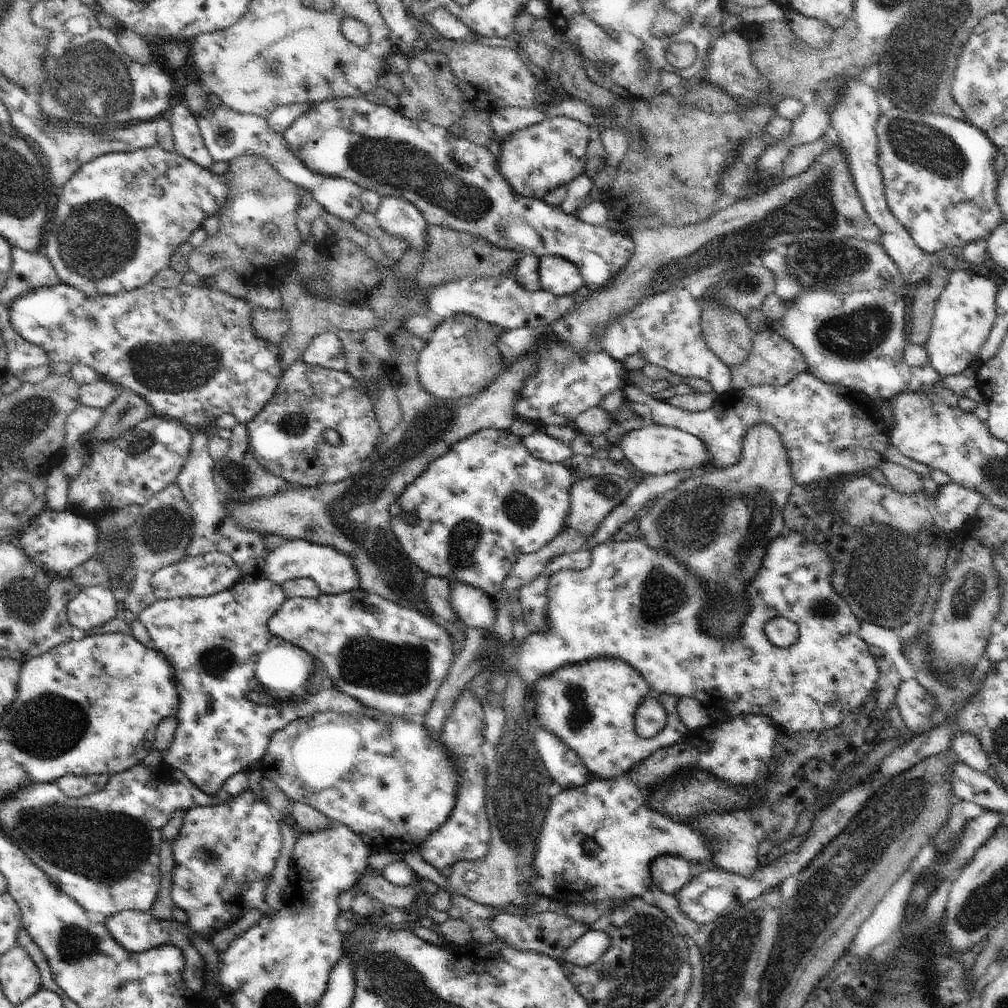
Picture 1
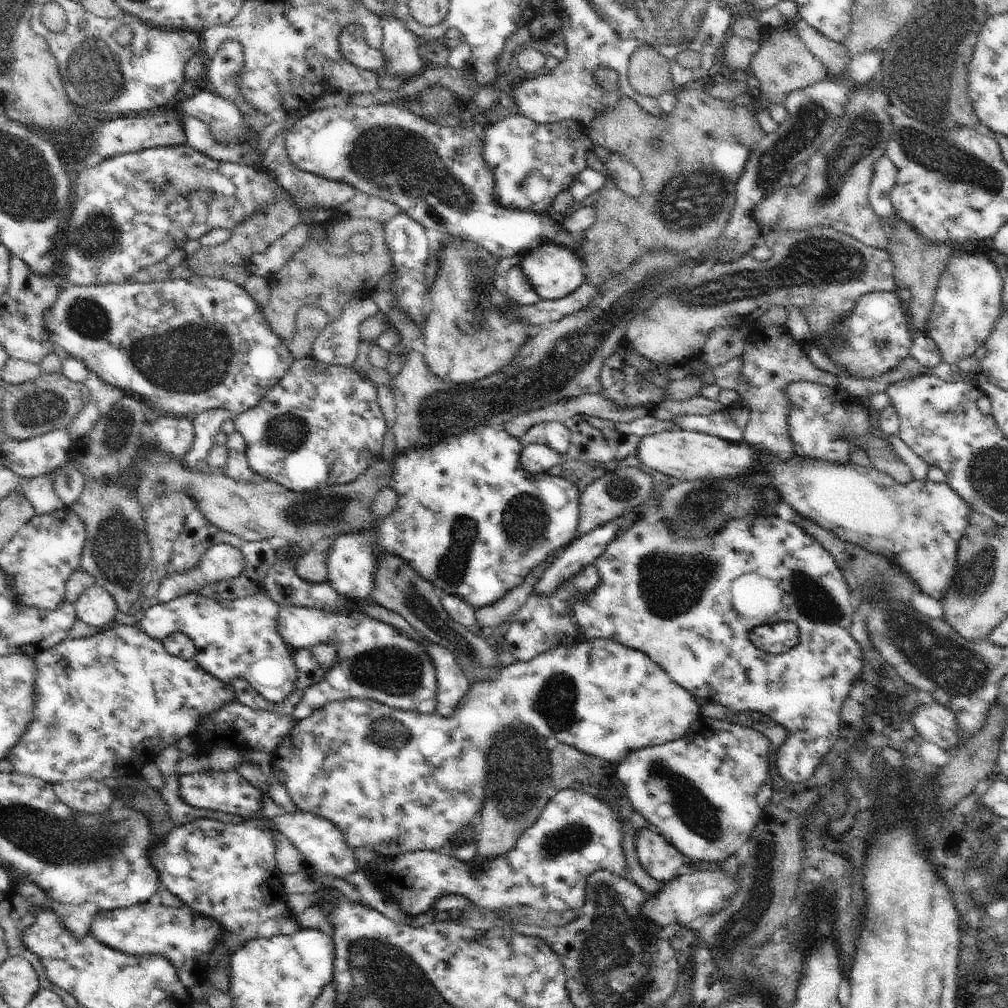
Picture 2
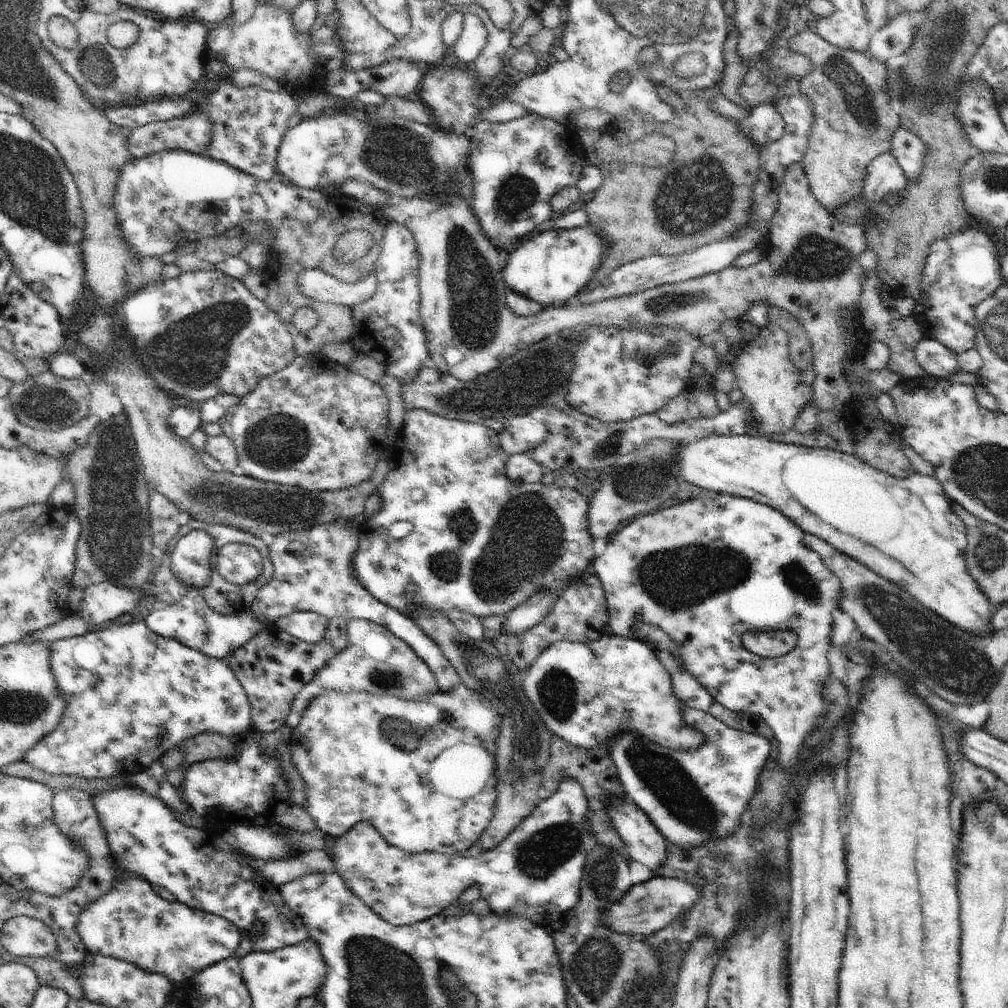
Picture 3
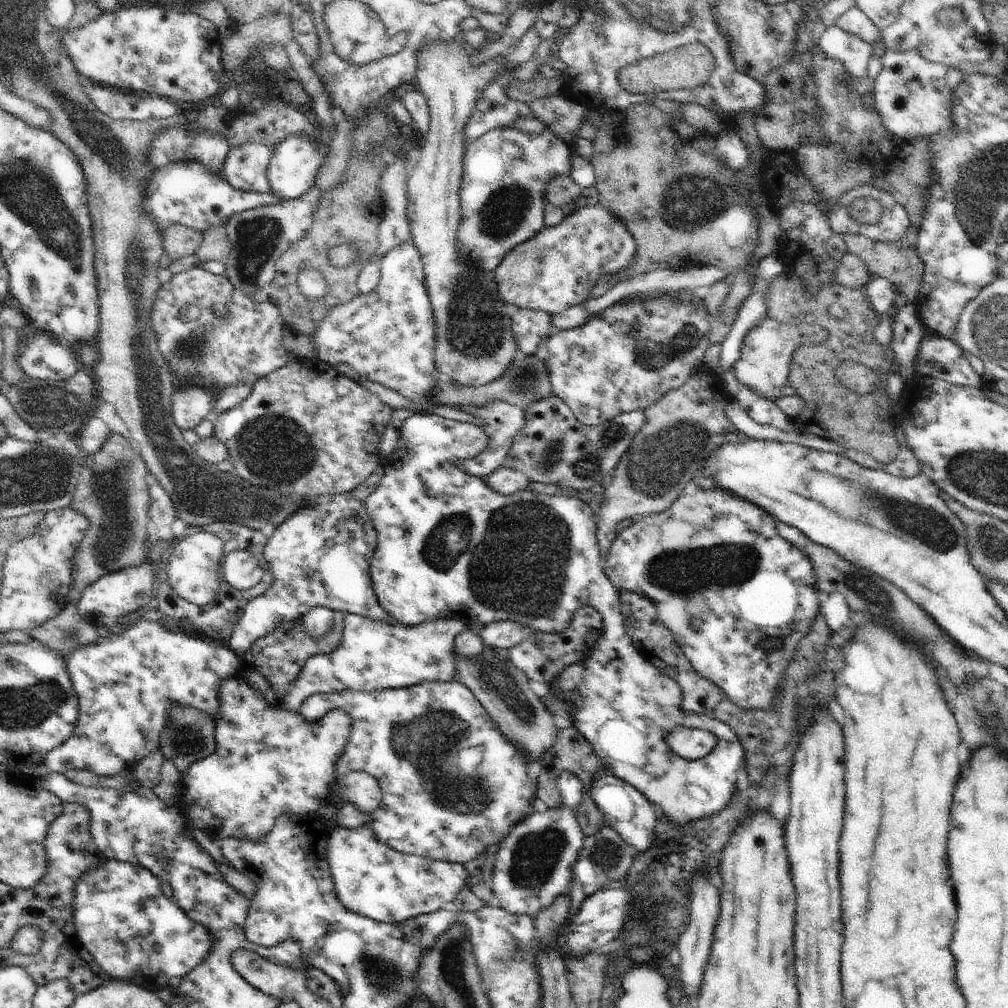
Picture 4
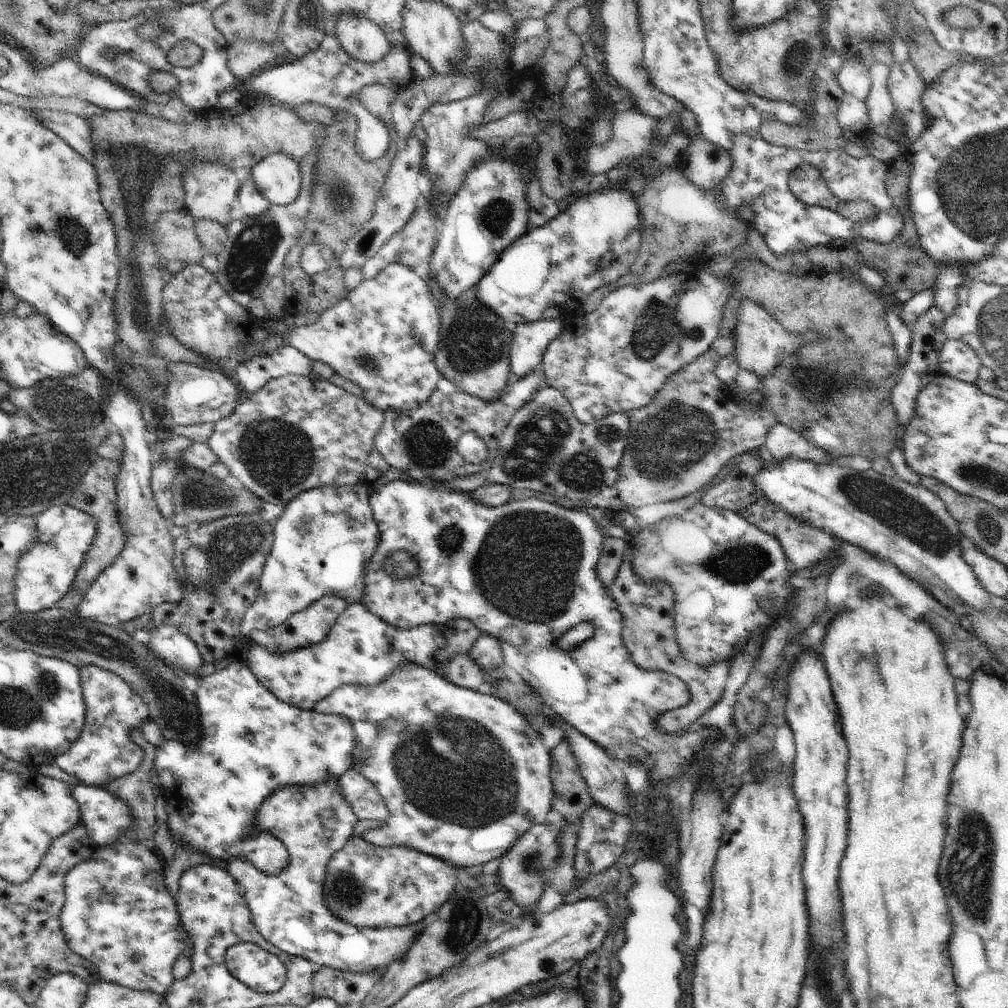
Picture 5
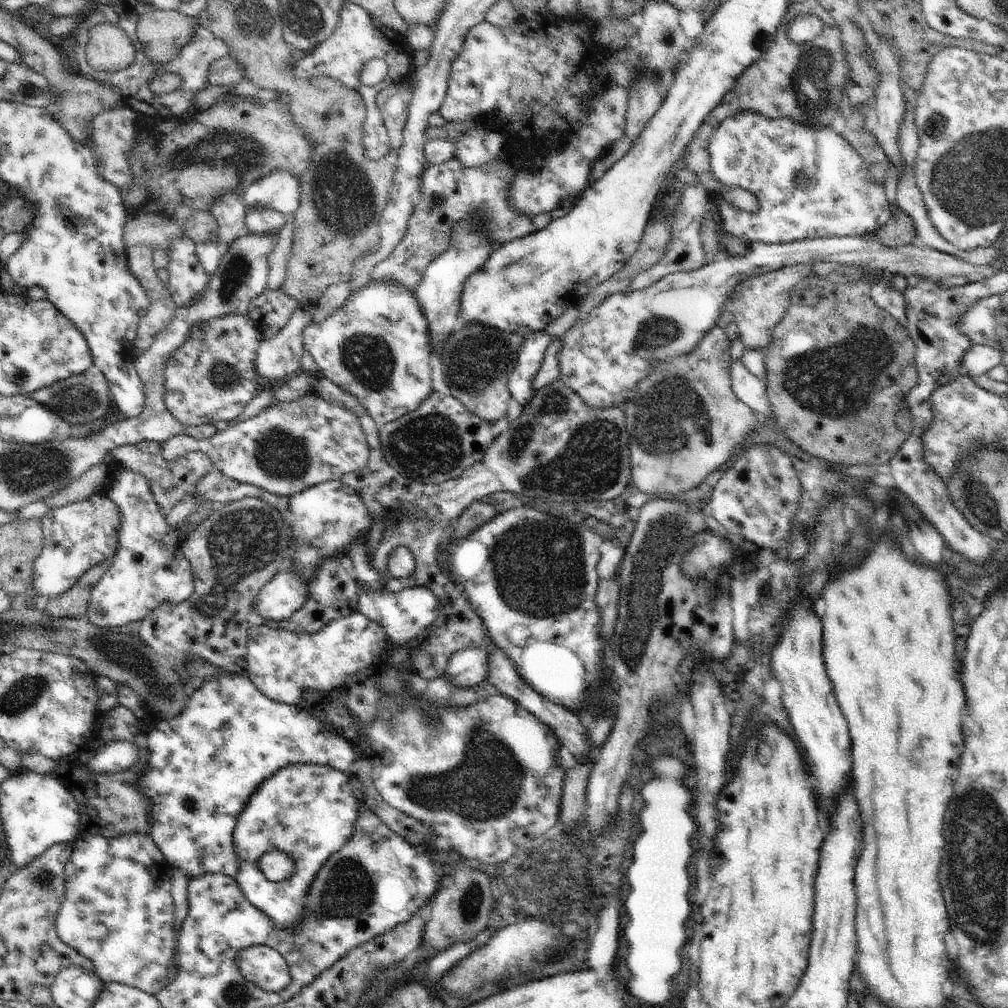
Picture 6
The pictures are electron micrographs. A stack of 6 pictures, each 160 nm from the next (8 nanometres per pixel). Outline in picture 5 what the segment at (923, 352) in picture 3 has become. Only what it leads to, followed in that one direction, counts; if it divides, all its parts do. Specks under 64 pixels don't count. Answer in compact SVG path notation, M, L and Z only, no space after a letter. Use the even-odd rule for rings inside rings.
M948 339L944 343L939 363L942 374L974 384L983 365L979 354L968 343L958 339Z

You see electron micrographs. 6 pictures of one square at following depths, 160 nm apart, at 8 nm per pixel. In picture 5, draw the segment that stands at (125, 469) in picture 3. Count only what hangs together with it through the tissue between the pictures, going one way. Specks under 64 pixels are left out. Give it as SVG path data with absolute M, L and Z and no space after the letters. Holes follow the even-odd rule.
M100 456L80 479L74 494L68 500L68 504L78 510L87 512L97 518L97 533L91 549L86 554L84 562L78 570L76 578L72 581L68 592L55 604L59 609L77 612L80 603L84 600L87 590L96 582L99 575L116 562L119 554L124 550L127 536L122 530L119 508L117 507L116 479L121 469L121 461L111 461Z

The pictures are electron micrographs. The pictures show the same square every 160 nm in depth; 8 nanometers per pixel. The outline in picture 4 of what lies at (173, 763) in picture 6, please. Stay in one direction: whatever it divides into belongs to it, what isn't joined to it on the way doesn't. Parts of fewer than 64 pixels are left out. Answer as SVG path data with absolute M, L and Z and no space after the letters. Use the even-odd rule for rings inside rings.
M238 674L232 675L225 681L221 682L219 686L219 698L220 698L220 710L221 713L214 718L215 720L215 751L206 758L193 762L184 772L181 774L181 778L176 785L179 789L179 796L175 800L174 806L181 812L185 826L189 823L192 827L206 832L209 836L213 836L212 840L220 843L224 839L234 837L241 839L242 841L252 841L260 843L263 839L271 833L275 822L280 814L289 812L296 814L306 814L312 811L317 811L318 808L322 808L325 804L329 804L331 796L331 785L335 784L335 767L339 758L345 751L347 742L350 740L351 735L351 716L342 709L331 710L325 717L322 717L320 721L307 721L299 712L294 712L285 709L283 706L273 707L265 698L262 692L260 692L255 686L252 686L246 679L238 676Z

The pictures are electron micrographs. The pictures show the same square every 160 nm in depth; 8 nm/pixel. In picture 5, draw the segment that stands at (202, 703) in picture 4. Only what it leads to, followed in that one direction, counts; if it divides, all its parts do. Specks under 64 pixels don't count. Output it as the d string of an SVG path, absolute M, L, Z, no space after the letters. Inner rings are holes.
M164 625L156 626L149 631L150 640L146 645L159 658L159 661L164 661L170 665L174 670L180 668L186 674L194 675L197 678L197 672L201 669L202 657L198 647L190 637L181 633L176 627ZM86 665L79 669L83 688L83 697L86 705L85 721L78 740L64 754L58 755L52 762L64 772L72 774L82 785L105 787L117 778L126 776L138 770L143 761L144 752L129 735L132 729L140 729L142 723L149 719L149 712L143 698L140 698L130 685L117 674L97 667Z

